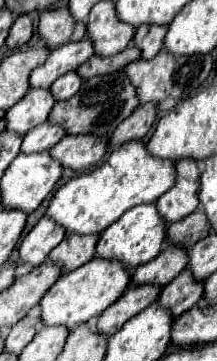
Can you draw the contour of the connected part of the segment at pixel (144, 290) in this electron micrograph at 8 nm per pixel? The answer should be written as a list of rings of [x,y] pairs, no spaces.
[[[153,284],[127,288],[123,292],[123,296],[99,316],[99,324],[97,324],[99,334],[103,334],[103,336],[115,334],[127,320],[131,320],[141,310],[151,306],[157,300],[159,292],[161,292],[161,288],[153,286]]]

